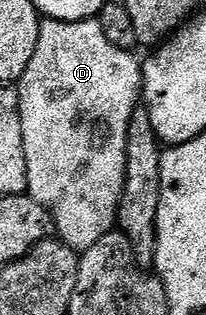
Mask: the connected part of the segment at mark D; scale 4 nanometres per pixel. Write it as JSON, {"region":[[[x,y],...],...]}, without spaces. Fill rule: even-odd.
{"region":[[[42,19],[39,30],[39,42],[31,62],[27,63],[26,72],[16,85],[18,94],[19,114],[22,118],[23,151],[26,155],[27,166],[27,195],[35,202],[39,202],[53,218],[53,227],[56,235],[67,245],[72,252],[83,253],[91,250],[99,238],[117,228],[117,211],[123,196],[125,185],[125,171],[127,170],[127,130],[133,117],[133,111],[139,107],[141,96],[141,65],[140,59],[136,60],[133,52],[119,50],[119,46],[111,46],[107,42],[107,34],[103,34],[100,19],[92,20],[51,20]]]}

